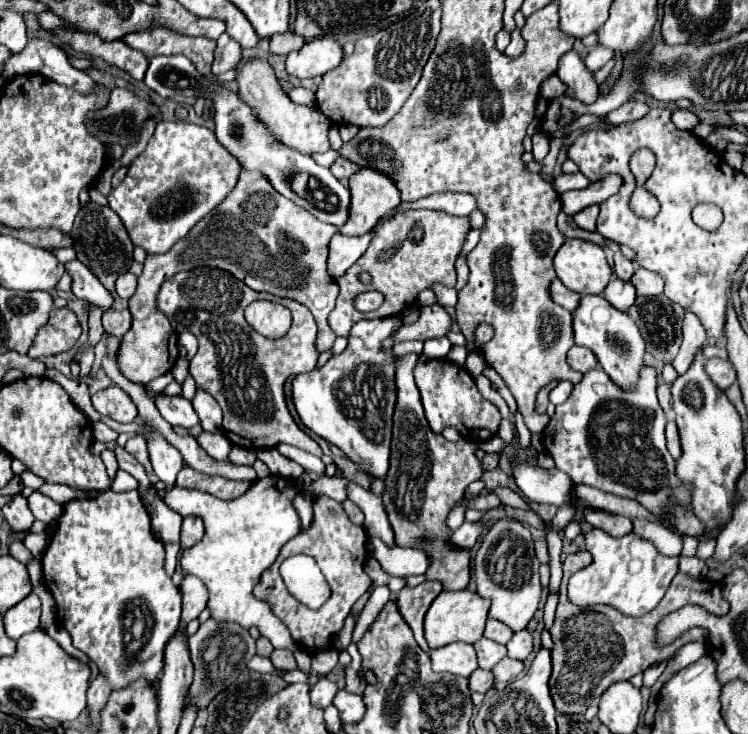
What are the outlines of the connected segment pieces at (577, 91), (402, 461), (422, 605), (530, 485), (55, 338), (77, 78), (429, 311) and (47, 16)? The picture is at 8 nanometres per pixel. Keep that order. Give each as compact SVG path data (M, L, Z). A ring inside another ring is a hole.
M568 51L560 59L556 75L568 85L568 89L566 89L568 97L574 97L586 105L590 105L598 99L598 85L596 85L592 73L584 67L584 61L574 51Z
M416 353L396 357L396 407L394 407L394 429L392 429L392 455L390 471L384 479L386 491L382 495L390 525L400 547L418 547L428 551L432 565L426 579L436 579L444 589L464 589L470 579L470 559L468 551L454 551L448 545L446 517L456 501L462 499L464 489L480 479L480 461L474 457L476 443L458 441L448 443L442 435L436 435L424 417L420 393L414 381L414 367L418 363Z
M424 581L416 587L404 587L398 593L398 609L402 613L402 617L406 619L406 623L410 625L410 629L414 631L414 639L418 641L418 645L428 653L430 647L424 639L424 631L422 631L422 621L424 621L424 613L428 611L428 607L432 605L432 601L438 597L438 593L442 591L442 585L436 581Z
M532 463L516 465L514 479L520 491L528 501L536 503L548 503L556 507L574 507L576 515L570 519L568 527L564 529L564 535L572 541L576 535L580 535L580 525L584 523L584 509L590 509L586 503L580 503L574 495L574 483L558 469L540 469Z
M54 309L50 315L46 327L40 327L40 333L36 333L36 339L28 351L30 357L50 357L58 355L62 351L68 351L78 341L82 329L76 319L76 315L70 309Z
M30 41L22 53L12 55L4 65L4 79L14 79L24 73L40 73L64 87L78 91L80 95L92 95L96 91L96 81L84 73L74 69L68 63L64 51L52 41Z
M440 305L420 307L418 321L412 323L412 325L402 325L396 335L388 337L382 343L382 347L384 347L384 351L392 351L392 347L394 347L396 341L408 341L408 339L420 339L420 341L440 339L440 337L446 337L448 335L450 327L452 327L452 319L450 319L450 315L446 313L444 307L440 307Z
M50 11L38 13L38 23L40 23L44 29L54 29L54 27L70 27L70 29L74 29L74 25L70 25L70 23L66 23L66 21L60 21L60 17L56 17L56 15L50 13Z

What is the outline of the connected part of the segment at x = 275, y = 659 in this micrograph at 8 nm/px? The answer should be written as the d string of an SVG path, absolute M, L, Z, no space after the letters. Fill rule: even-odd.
M274 649L272 655L270 655L270 661L272 661L274 667L278 667L278 669L286 669L286 671L298 669L296 659L292 657L292 653L290 653L288 649Z

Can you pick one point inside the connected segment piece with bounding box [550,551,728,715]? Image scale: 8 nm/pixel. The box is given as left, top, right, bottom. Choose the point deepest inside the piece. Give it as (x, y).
(608, 646)

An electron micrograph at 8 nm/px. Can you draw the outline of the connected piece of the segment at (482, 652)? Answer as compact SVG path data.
M482 637L480 641L474 643L474 649L478 653L478 665L482 669L492 669L502 657L506 657L506 647L496 643L496 641L490 641L486 637Z

